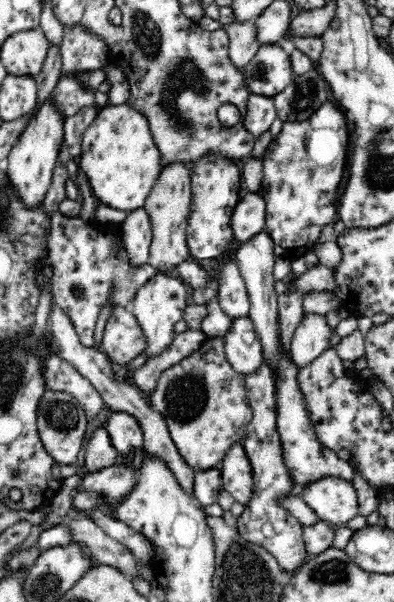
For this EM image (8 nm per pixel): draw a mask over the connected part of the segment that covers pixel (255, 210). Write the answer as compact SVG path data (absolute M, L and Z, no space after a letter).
M247 192L240 201L230 217L230 227L234 239L240 243L248 241L256 233L265 229L266 202L260 193Z

